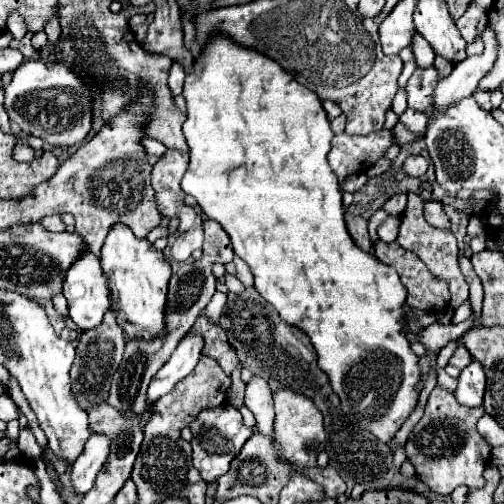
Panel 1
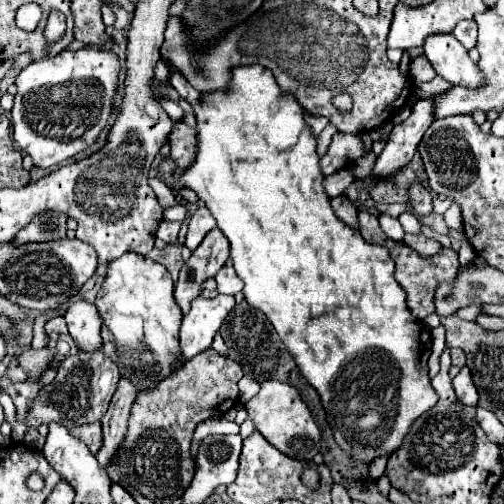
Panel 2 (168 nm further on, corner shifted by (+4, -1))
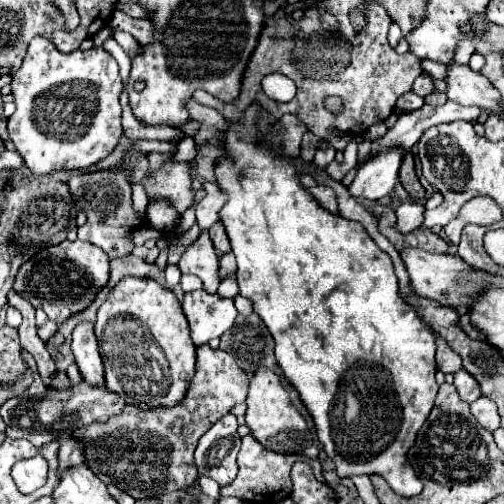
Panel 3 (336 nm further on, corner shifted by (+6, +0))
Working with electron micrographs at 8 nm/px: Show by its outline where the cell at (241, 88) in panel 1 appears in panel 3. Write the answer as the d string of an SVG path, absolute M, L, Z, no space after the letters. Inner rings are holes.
M252 103L246 109L246 113L242 113L242 121L234 121L234 123L228 121L230 129L226 129L222 133L222 141L220 141L226 155L218 157L216 167L214 167L216 185L226 195L226 203L220 209L220 221L226 227L226 233L228 233L230 243L232 243L232 253L236 255L236 265L238 265L236 277L238 277L238 285L240 285L240 295L248 297L254 303L254 311L260 315L260 319L264 321L264 325L272 333L274 343L276 343L278 365L282 367L282 371L290 379L290 383L298 389L300 399L308 407L308 411L316 423L318 439L324 445L324 451L328 453L328 457L336 465L336 475L340 479L344 479L344 477L352 477L352 475L364 475L364 473L374 475L374 473L378 473L388 481L388 485L398 495L402 495L402 497L418 495L422 491L422 481L416 477L412 465L406 459L406 453L408 453L410 445L414 443L418 429L426 421L426 417L434 405L436 393L438 393L438 383L434 379L434 373L436 373L434 337L422 325L422 321L416 317L416 309L412 309L412 305L406 299L402 299L390 257L374 243L374 239L366 233L366 229L358 221L348 221L348 219L344 219L340 215L332 215L330 211L320 207L320 203L310 195L310 191L306 191L302 187L302 183L300 183L302 171L296 167L294 159L288 155L282 155L280 141L268 141L268 145L260 145L262 139L280 139L280 133L274 129L276 125L270 125L268 129L262 131L260 119L262 119L262 107L258 103Z

